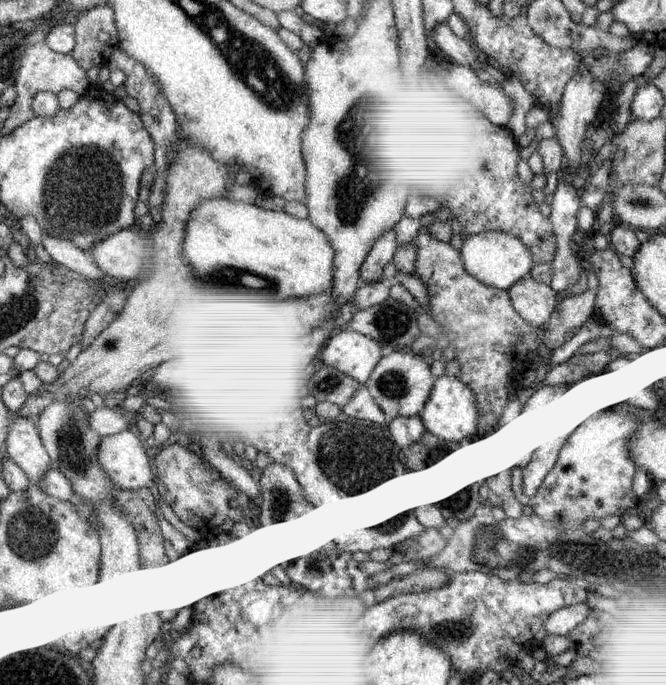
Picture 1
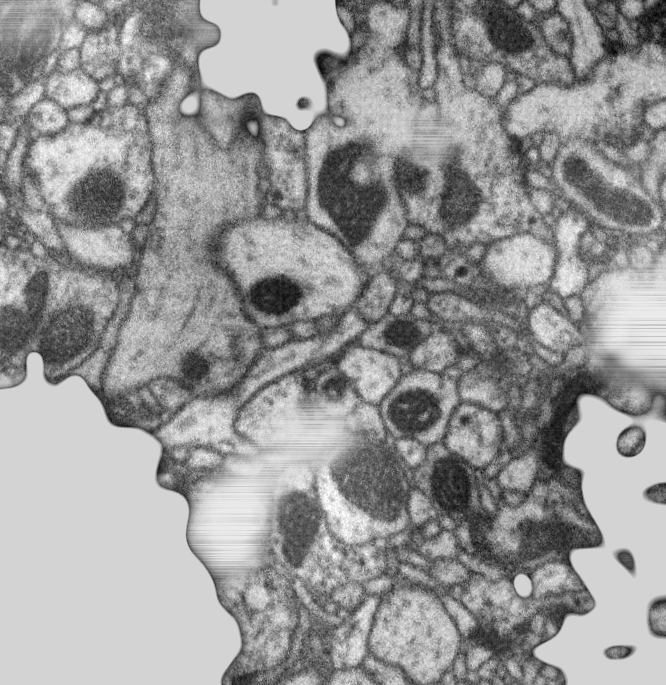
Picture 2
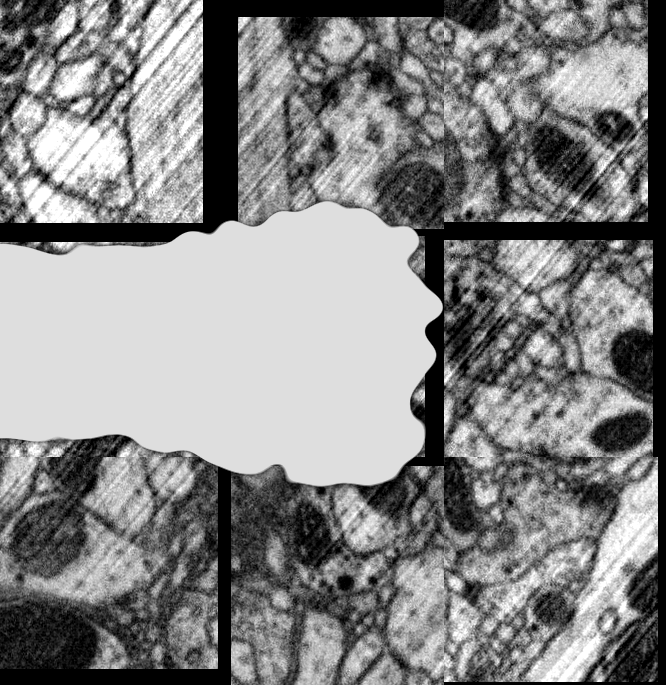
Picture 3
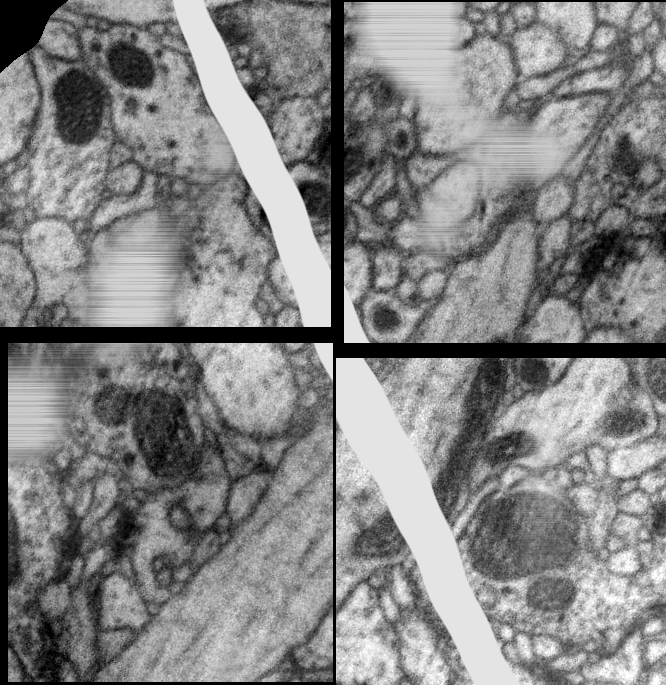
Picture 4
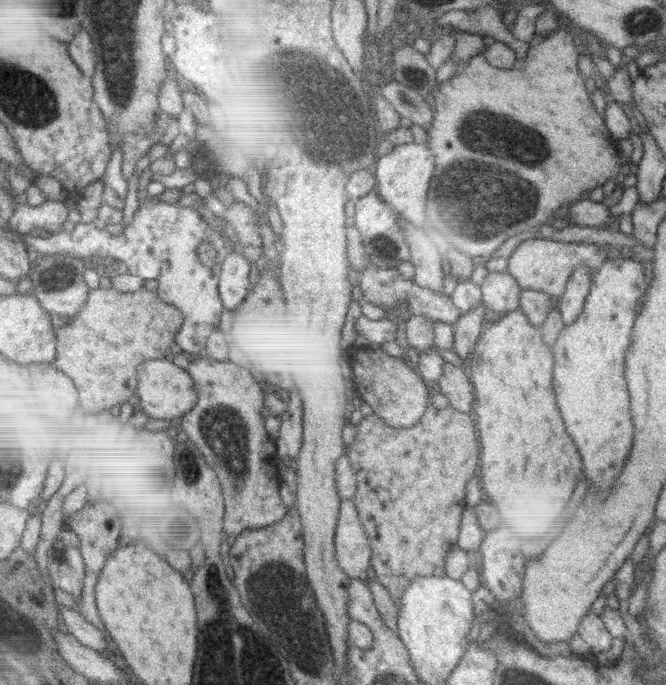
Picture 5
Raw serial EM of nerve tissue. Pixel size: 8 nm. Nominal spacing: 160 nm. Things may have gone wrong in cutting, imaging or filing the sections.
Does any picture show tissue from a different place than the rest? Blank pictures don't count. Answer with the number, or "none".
5

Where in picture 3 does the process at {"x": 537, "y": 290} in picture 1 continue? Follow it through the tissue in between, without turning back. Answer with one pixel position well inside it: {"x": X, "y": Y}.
{"x": 542, "y": 348}

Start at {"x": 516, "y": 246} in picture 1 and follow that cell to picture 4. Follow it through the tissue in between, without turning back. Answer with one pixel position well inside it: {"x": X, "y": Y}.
{"x": 58, "y": 257}

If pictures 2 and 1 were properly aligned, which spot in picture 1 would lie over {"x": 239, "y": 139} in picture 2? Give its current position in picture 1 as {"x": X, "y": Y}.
{"x": 233, "y": 125}

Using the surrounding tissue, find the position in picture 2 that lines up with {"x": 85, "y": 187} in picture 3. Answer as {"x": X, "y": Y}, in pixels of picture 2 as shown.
{"x": 104, "y": 193}

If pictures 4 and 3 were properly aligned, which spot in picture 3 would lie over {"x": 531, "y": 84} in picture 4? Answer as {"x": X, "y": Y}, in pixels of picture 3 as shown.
{"x": 382, "y": 641}

